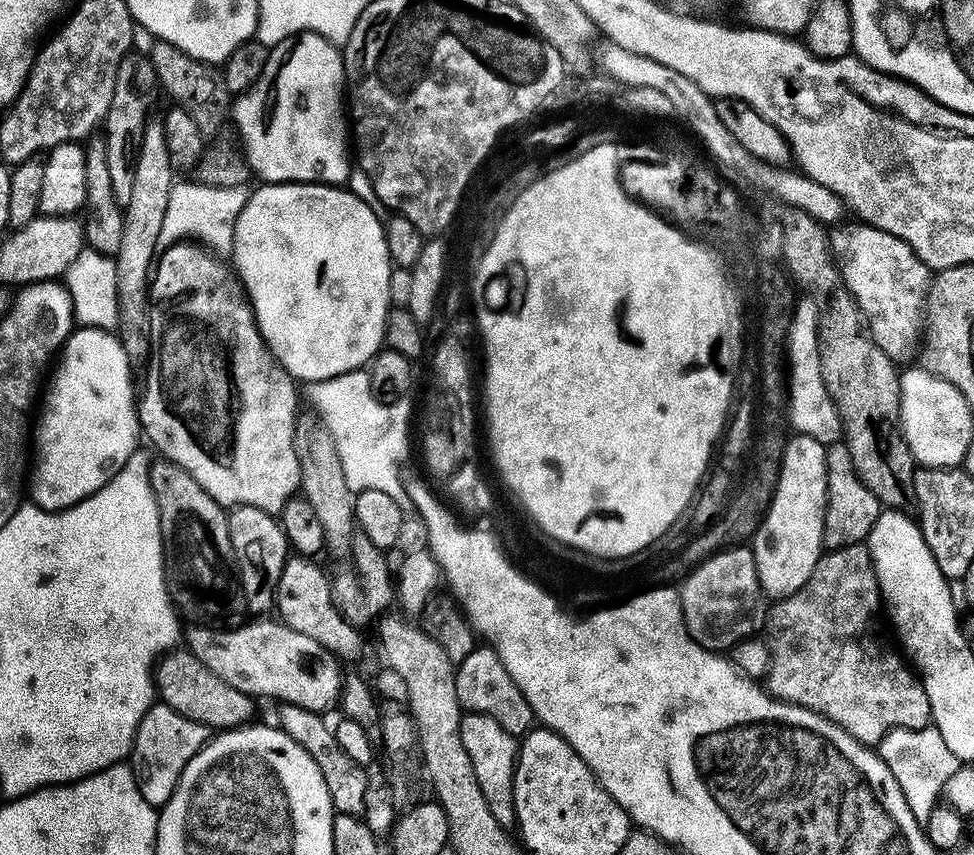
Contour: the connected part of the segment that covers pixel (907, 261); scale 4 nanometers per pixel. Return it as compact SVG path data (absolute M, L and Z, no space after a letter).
M855 223L831 229L832 257L836 259L836 267L856 299L872 341L893 362L908 360L911 356L913 359L922 340L922 317L926 312L930 269L916 257L911 246L902 242L902 238L870 224Z

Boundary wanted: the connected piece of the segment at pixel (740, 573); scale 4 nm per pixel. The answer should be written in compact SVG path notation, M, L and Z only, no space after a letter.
M729 546L719 552L715 552L709 560L704 560L700 564L695 565L689 571L688 575L684 577L682 583L679 585L678 591L680 593L680 604L684 607L684 621L688 626L689 632L692 637L695 638L703 648L709 650L728 650L731 649L733 644L736 644L740 640L745 640L747 636L757 635L761 631L760 627L765 627L766 624L766 612L764 616L764 600L766 601L765 593L760 587L760 579L758 578L758 566L754 562L754 554L751 547L748 546Z

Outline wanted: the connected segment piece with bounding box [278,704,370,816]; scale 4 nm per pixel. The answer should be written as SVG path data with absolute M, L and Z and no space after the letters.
M282 704L279 709L279 727L283 728L286 734L290 734L294 742L301 744L306 754L310 754L310 758L314 758L314 762L318 764L318 770L322 770L322 778L326 780L326 790L330 790L332 807L337 813L345 812L351 816L360 816L365 811L365 800L370 791L368 776L364 773L367 771L356 764L354 758L346 754L346 750L342 750L333 725L331 723L328 725L321 713L311 712L302 706Z

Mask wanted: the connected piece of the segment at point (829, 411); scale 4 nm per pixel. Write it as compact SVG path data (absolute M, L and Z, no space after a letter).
M807 298L790 312L786 333L786 360L790 365L790 379L786 384L786 416L801 436L814 438L822 445L835 444L841 439L842 425L836 403L824 385L820 365L820 313L817 301Z

